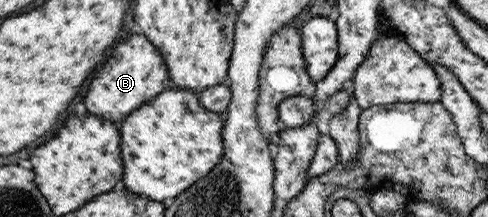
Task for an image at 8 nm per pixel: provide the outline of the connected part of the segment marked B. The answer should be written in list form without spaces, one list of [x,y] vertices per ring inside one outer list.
[[[131,34],[124,39],[122,44],[112,50],[104,68],[91,84],[85,100],[89,113],[114,122],[123,121],[143,104],[173,87],[161,50],[150,42],[146,34]]]

